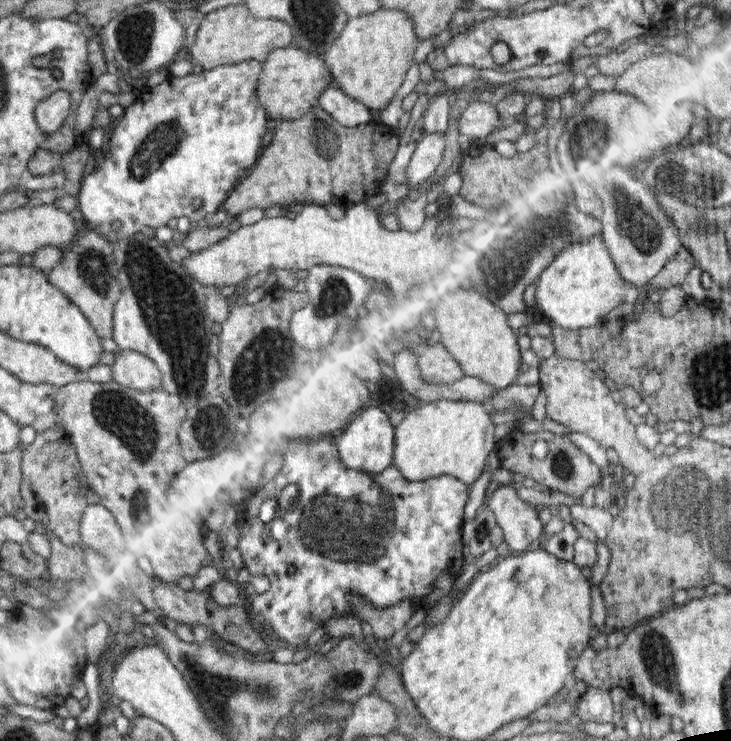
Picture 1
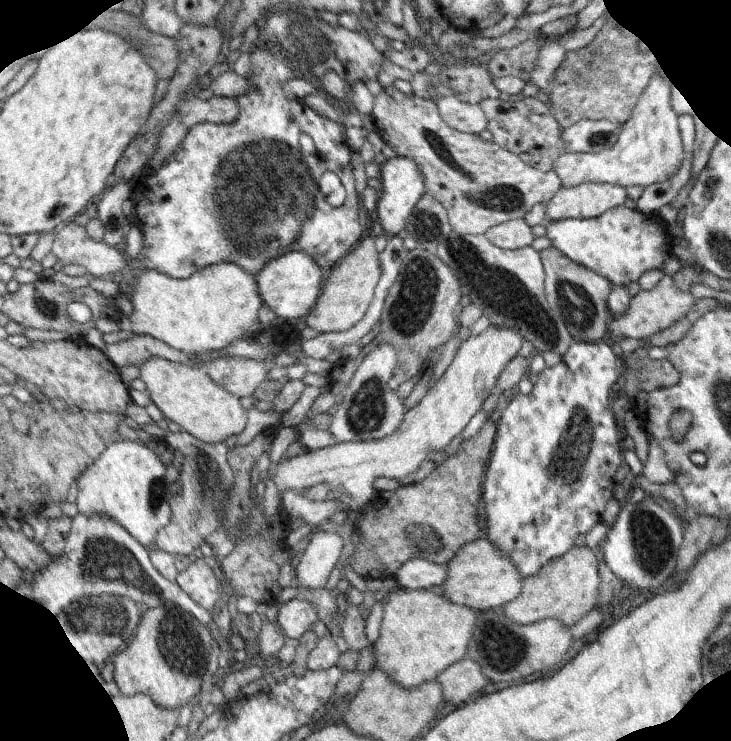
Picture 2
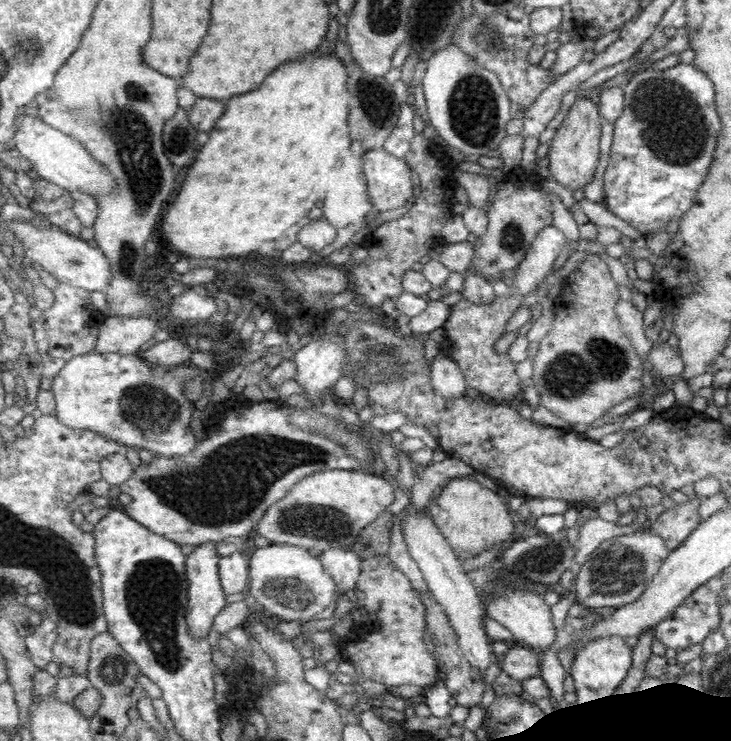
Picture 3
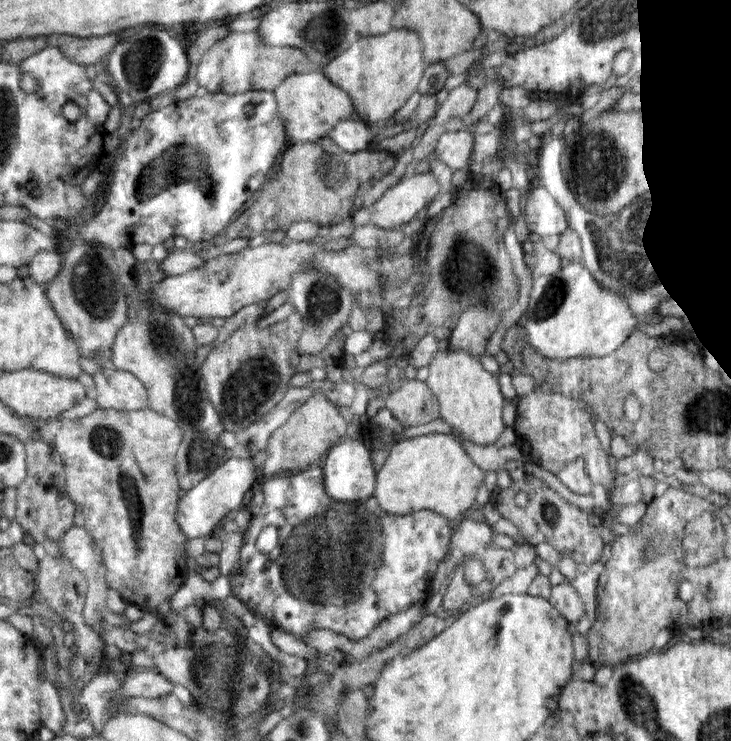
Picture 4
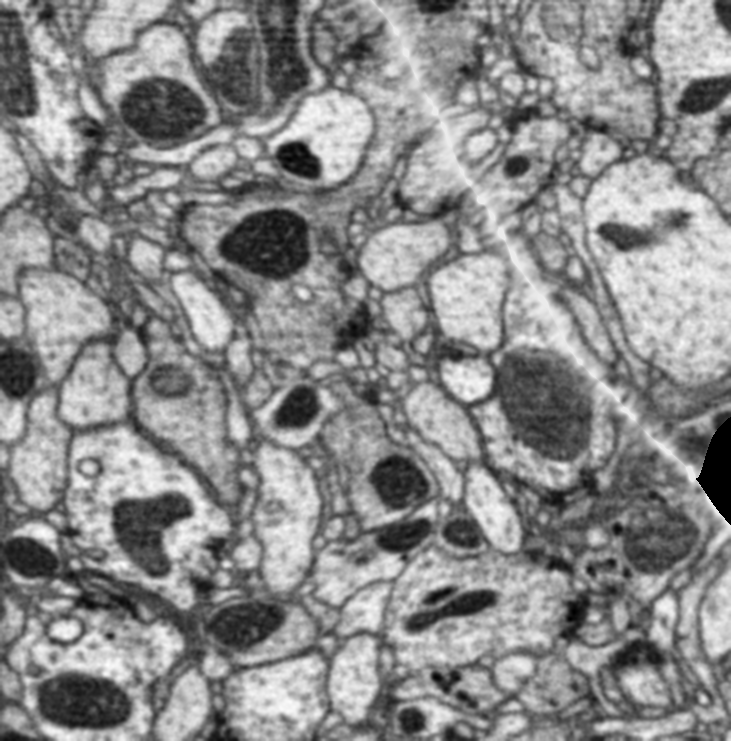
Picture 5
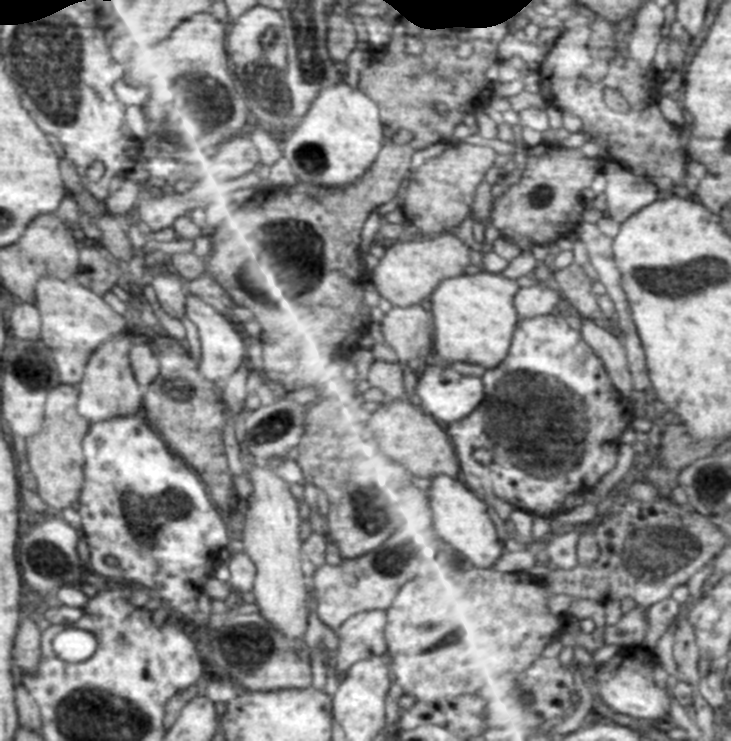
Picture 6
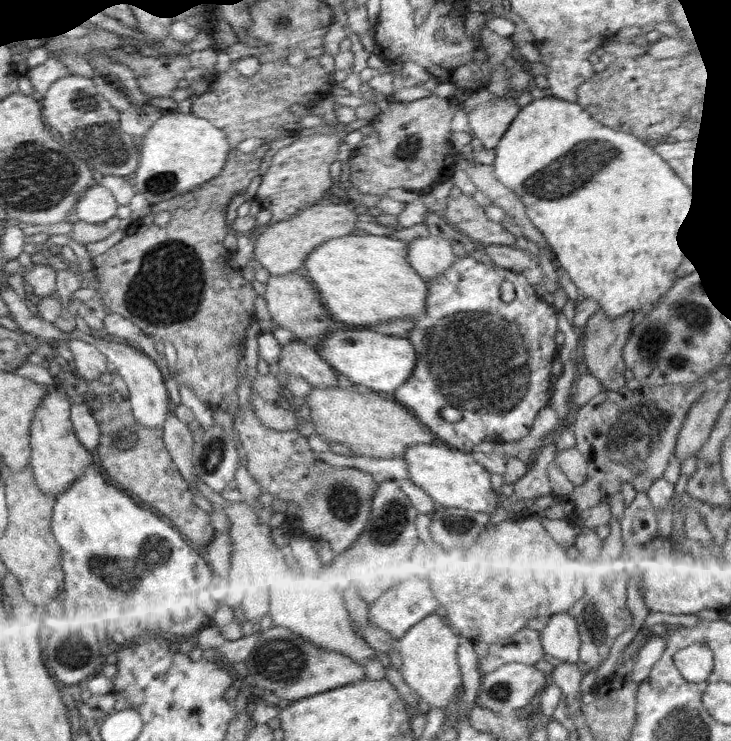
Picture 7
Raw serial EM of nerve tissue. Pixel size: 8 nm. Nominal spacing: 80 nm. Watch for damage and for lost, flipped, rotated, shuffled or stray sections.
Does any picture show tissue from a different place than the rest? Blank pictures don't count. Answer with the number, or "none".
3

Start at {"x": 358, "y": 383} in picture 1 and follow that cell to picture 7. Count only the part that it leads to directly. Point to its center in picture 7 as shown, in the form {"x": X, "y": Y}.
{"x": 373, "y": 426}

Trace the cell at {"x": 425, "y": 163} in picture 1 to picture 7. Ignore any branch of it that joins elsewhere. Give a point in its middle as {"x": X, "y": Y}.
{"x": 148, "y": 397}

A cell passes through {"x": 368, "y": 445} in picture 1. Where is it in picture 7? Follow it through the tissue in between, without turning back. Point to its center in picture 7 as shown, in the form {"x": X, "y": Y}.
{"x": 378, "y": 362}

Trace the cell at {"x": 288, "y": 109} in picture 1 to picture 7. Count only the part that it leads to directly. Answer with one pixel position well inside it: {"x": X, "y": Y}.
{"x": 58, "y": 460}

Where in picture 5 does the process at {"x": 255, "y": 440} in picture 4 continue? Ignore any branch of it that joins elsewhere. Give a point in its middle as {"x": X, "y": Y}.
{"x": 452, "y": 483}

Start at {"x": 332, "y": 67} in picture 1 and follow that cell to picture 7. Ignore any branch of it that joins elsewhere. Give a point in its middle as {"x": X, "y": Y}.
{"x": 2, "y": 404}

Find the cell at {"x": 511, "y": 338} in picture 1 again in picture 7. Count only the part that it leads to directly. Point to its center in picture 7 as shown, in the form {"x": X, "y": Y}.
{"x": 282, "y": 245}

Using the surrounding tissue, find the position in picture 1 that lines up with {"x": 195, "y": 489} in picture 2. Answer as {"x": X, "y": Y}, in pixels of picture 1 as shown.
{"x": 519, "y": 259}

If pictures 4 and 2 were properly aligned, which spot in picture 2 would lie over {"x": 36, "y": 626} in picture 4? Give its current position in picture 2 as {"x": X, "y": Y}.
{"x": 473, "y": 41}

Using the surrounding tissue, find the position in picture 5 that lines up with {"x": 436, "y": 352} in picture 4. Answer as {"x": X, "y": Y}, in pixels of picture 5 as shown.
{"x": 352, "y": 282}

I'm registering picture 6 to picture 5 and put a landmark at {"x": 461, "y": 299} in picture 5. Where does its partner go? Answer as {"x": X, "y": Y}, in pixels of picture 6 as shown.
{"x": 470, "y": 318}

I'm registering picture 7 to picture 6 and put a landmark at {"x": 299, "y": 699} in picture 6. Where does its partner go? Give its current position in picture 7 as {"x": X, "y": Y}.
{"x": 359, "y": 686}

